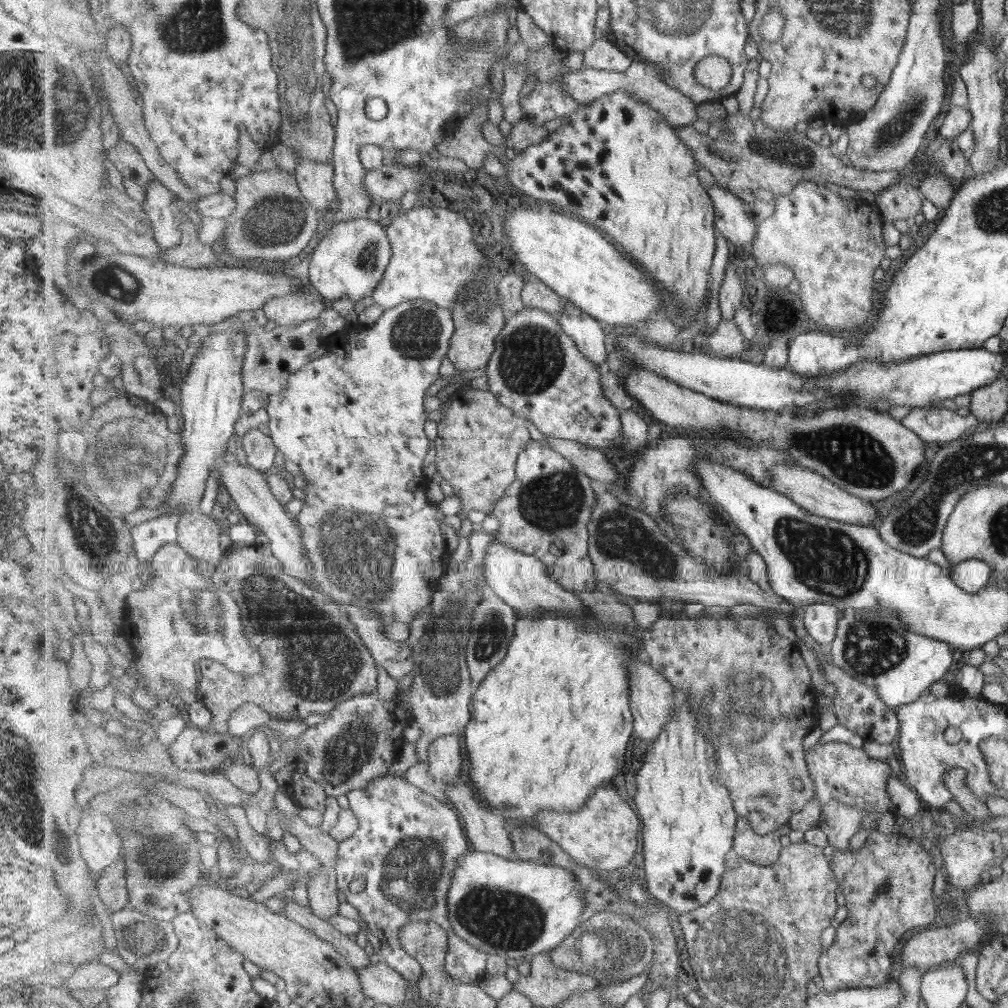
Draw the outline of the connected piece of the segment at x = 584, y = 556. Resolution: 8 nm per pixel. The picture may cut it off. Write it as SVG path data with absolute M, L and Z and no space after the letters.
M532 439L519 455L516 475L518 478L515 479L515 483L511 484L493 510L493 515L500 521L500 528L495 534L495 539L515 550L539 557L539 560L546 564L547 572L552 578L571 592L576 594L594 592L597 586L595 585L595 564L590 556L589 527L596 502L592 478L577 470L557 450Z

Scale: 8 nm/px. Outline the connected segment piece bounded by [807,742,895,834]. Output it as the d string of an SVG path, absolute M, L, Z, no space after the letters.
M829 742L812 747L808 751L807 760L810 761L811 778L815 783L815 799L819 800L822 810L833 799L848 806L863 808L866 810L866 816L862 828L866 829L868 834L872 830L877 831L877 821L883 813L895 812L887 796L889 768L885 762L871 758L863 748L853 748L845 742Z

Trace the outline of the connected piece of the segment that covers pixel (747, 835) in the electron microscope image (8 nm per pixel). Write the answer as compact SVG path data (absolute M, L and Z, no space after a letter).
M739 817L734 850L745 860L751 860L755 864L771 865L779 860L783 847L777 834L759 834L752 828L749 820Z

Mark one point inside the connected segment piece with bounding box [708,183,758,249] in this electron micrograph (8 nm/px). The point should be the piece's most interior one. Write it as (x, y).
(733, 217)

